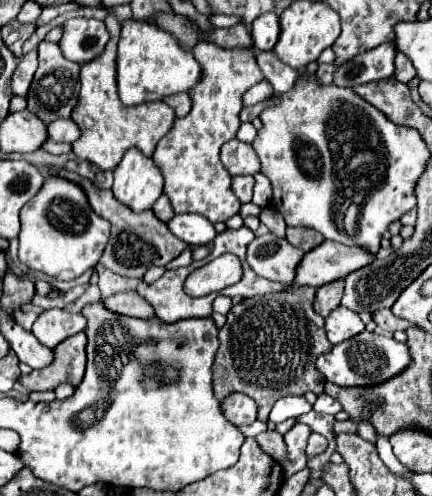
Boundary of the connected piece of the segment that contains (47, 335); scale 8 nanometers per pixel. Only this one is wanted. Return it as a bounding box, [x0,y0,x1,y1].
[32,310,86,348]

